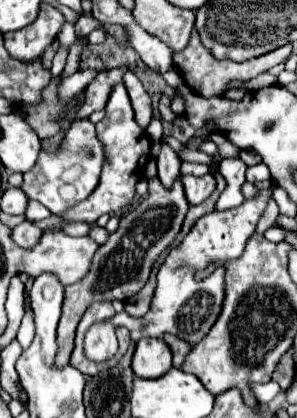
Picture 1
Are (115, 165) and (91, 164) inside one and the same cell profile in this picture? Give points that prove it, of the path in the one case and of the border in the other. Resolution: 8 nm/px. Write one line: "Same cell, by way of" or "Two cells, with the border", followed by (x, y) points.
Two cells, with the border (94, 192), (101, 182), (102, 166), (105, 163), (105, 150), (97, 137)

